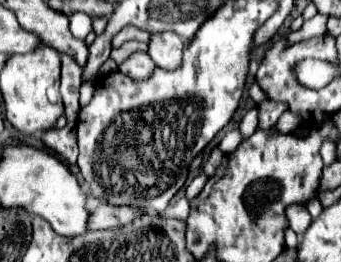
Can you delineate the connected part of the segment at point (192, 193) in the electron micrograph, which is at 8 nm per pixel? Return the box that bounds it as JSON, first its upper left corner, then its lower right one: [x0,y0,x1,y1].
[187,173,207,199]

